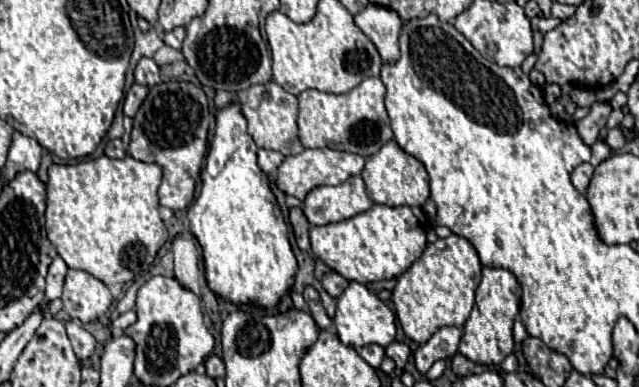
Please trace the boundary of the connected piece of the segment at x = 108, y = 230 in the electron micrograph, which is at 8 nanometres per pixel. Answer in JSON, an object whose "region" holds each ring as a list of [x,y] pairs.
{"region":[[[99,156],[77,164],[51,164],[47,182],[47,238],[57,248],[57,254],[69,268],[85,270],[99,278],[103,284],[125,284],[135,276],[147,272],[167,240],[167,228],[159,218],[159,196],[161,168],[157,164],[145,164],[131,156],[113,160]]]}

